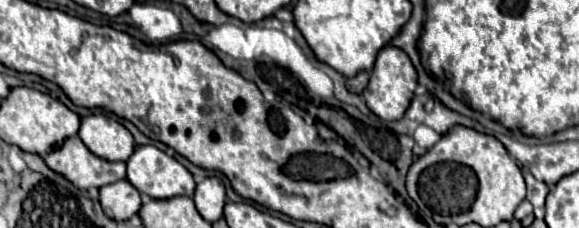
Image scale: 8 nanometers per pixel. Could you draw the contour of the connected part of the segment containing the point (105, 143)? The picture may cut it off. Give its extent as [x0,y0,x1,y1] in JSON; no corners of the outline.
[78,114,134,162]

